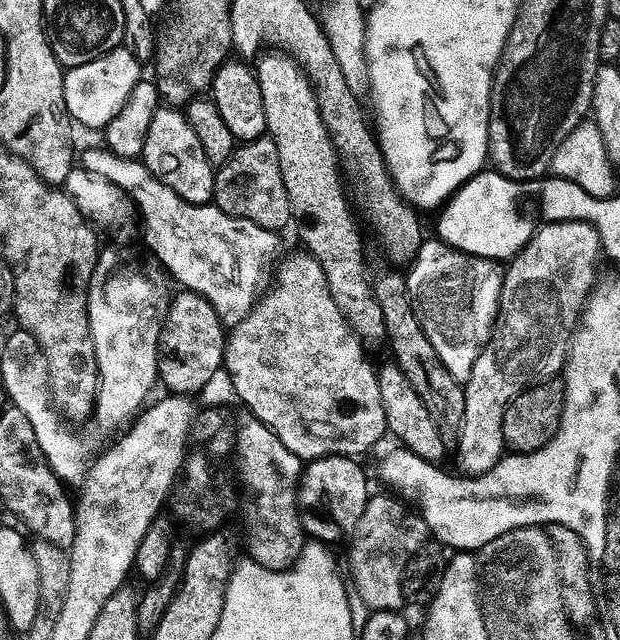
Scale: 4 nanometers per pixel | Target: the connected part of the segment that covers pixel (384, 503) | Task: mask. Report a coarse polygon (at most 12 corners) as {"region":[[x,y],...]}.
{"region":[[371,496],[349,576],[367,610],[403,608],[404,573],[430,529],[401,500]]}

